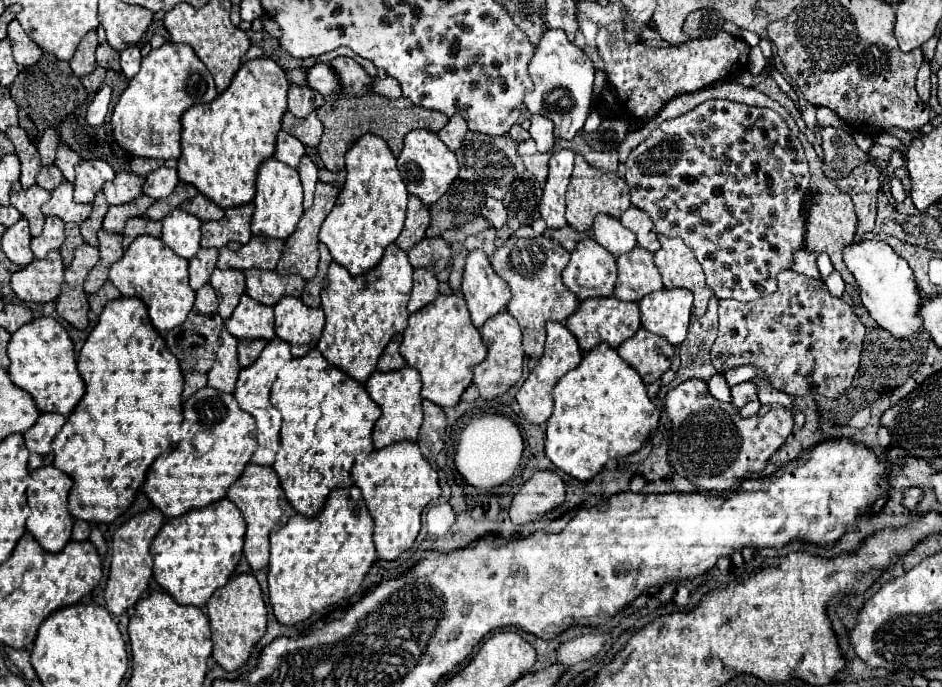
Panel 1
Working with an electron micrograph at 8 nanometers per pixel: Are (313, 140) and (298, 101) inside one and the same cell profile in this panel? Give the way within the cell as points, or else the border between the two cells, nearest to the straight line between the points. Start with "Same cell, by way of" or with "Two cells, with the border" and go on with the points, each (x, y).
Two cells, with the border (287, 111), (290, 111), (291, 114), (294, 114), (296, 117), (299, 118), (308, 117), (308, 115), (311, 115), (313, 112), (316, 112)

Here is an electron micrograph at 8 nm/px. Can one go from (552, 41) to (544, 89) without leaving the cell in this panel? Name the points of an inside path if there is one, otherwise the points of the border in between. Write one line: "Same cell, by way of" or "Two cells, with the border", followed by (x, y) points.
Same cell, by way of (541, 56), (547, 85)

